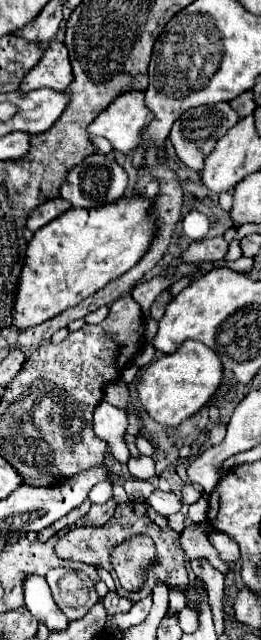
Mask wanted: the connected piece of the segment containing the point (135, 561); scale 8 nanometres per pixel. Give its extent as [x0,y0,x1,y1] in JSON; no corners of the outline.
[112,536,156,592]

